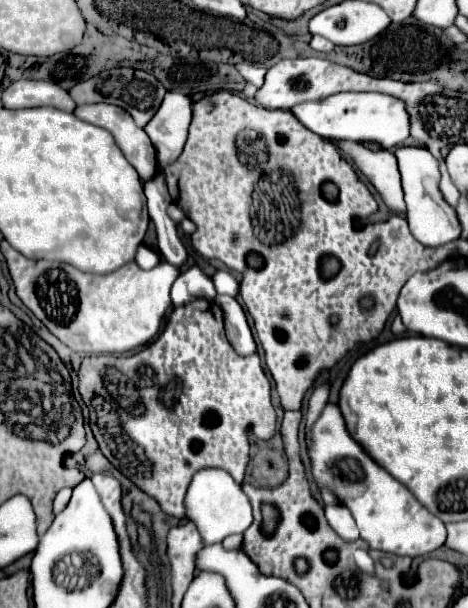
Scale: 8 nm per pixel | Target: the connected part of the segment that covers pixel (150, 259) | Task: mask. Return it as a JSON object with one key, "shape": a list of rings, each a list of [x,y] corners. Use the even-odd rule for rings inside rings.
{"shape":[[[141,244],[139,250],[137,250],[137,256],[135,256],[135,262],[139,264],[139,268],[151,270],[151,268],[155,268],[161,262],[161,258],[159,258],[159,254],[155,250],[151,250],[149,246]]]}

